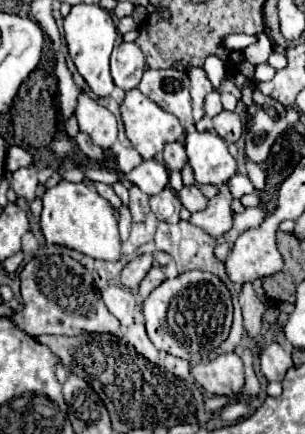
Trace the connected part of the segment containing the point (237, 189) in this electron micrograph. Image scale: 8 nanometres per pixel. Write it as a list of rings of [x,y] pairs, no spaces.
[[[242,174],[232,176],[232,180],[228,182],[228,186],[230,186],[230,194],[232,194],[234,198],[242,198],[244,194],[254,192],[254,186],[252,186],[250,178],[248,178],[248,176],[242,176]]]

